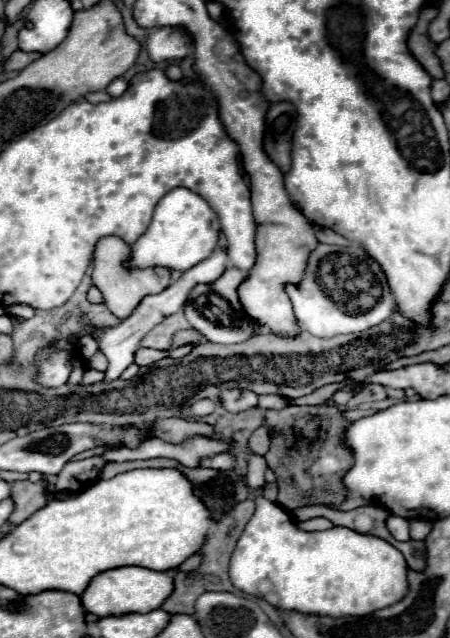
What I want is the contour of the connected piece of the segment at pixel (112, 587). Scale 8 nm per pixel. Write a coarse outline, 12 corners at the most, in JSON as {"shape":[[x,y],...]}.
{"shape":[[143,567],[91,579],[83,609],[121,617],[159,609],[173,577]]}

